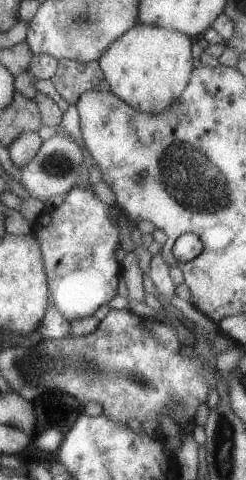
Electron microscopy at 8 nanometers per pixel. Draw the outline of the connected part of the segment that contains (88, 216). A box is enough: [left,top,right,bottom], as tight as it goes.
[33,183,122,322]

